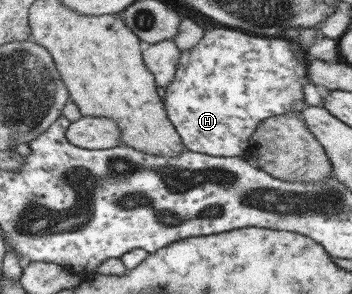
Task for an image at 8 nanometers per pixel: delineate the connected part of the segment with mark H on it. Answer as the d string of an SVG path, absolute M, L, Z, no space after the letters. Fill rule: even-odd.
M224 26L204 30L195 46L179 52L174 75L163 89L164 99L161 102L166 117L188 151L214 157L242 157L260 121L288 110L300 113L306 107L302 79L294 75L293 69L301 61L306 64L307 59L306 54L293 52L288 36L256 36Z

